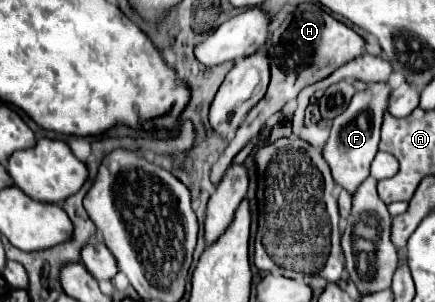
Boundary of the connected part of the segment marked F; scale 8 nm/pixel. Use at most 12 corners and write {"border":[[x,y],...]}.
{"border":[[388,84],[356,92],[322,150],[354,194],[378,152]]}

